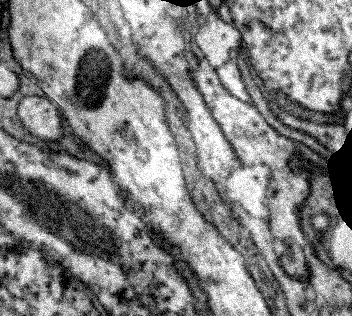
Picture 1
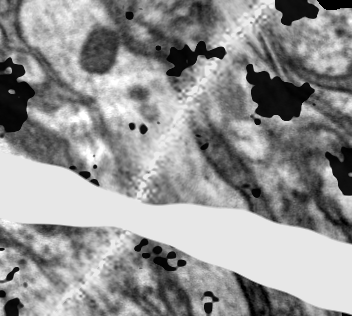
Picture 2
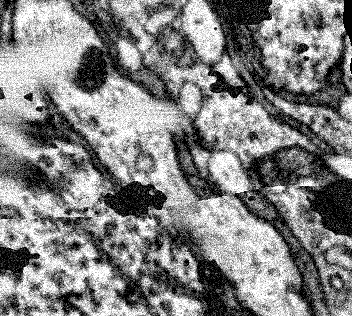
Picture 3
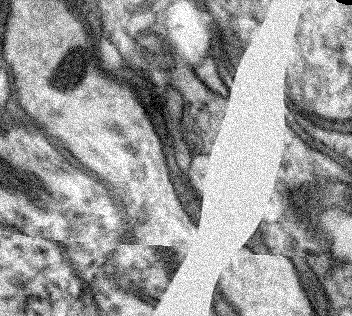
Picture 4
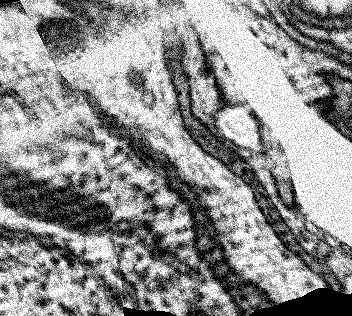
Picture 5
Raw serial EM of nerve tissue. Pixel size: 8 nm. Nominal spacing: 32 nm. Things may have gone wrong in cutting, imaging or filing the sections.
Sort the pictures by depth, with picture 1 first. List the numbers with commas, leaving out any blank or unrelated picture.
1, 5, 2, 4, 3

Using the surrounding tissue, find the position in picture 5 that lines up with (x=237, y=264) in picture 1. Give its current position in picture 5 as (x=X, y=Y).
(x=250, y=198)

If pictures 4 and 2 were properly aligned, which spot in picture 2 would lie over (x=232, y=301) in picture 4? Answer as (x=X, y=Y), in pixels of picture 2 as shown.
(x=180, y=290)

